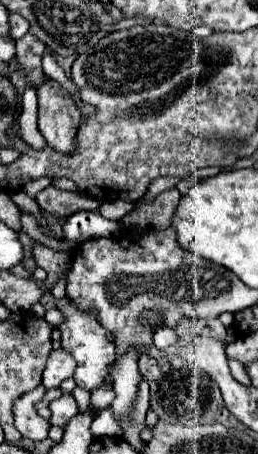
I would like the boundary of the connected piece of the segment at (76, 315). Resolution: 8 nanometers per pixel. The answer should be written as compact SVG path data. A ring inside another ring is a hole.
M69 298L57 300L57 308L65 314L65 322L59 326L61 330L61 346L73 354L77 360L77 370L75 370L75 382L79 388L85 390L95 390L97 386L103 384L103 378L109 372L109 366L115 360L115 344L109 340L109 332L97 322L95 314L83 314Z

